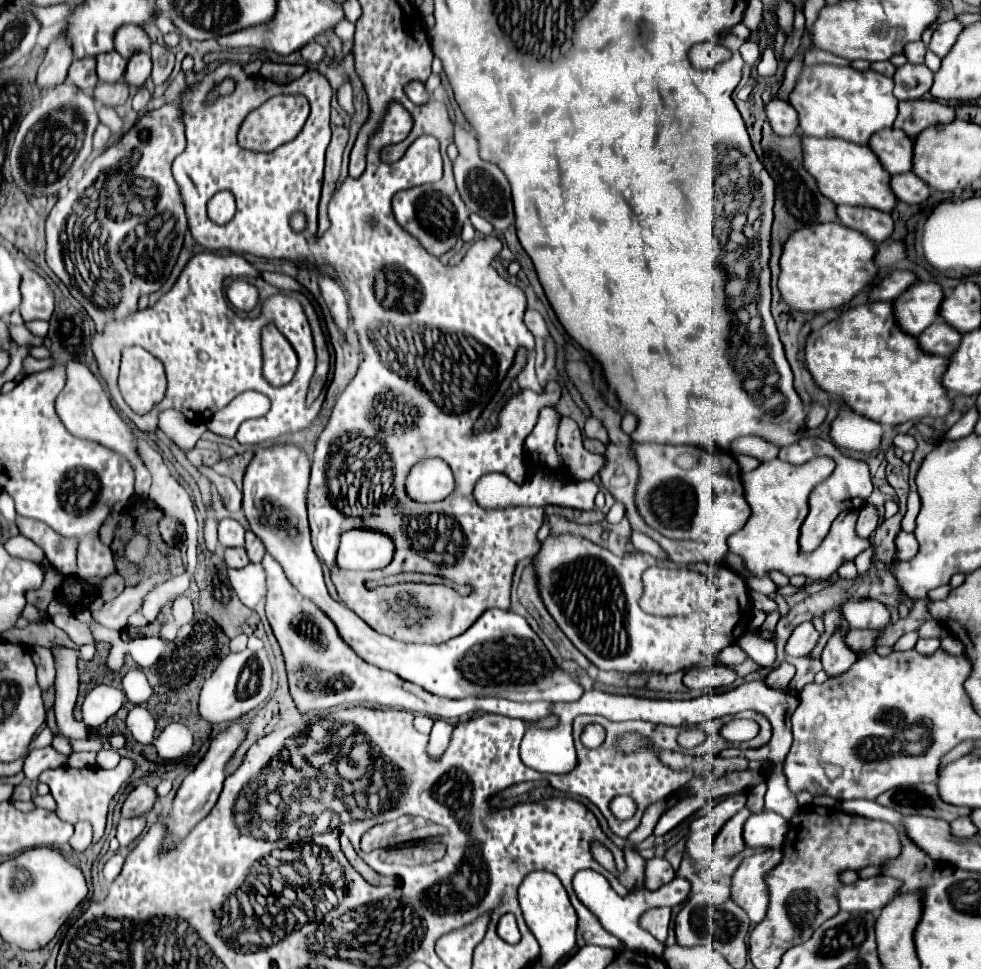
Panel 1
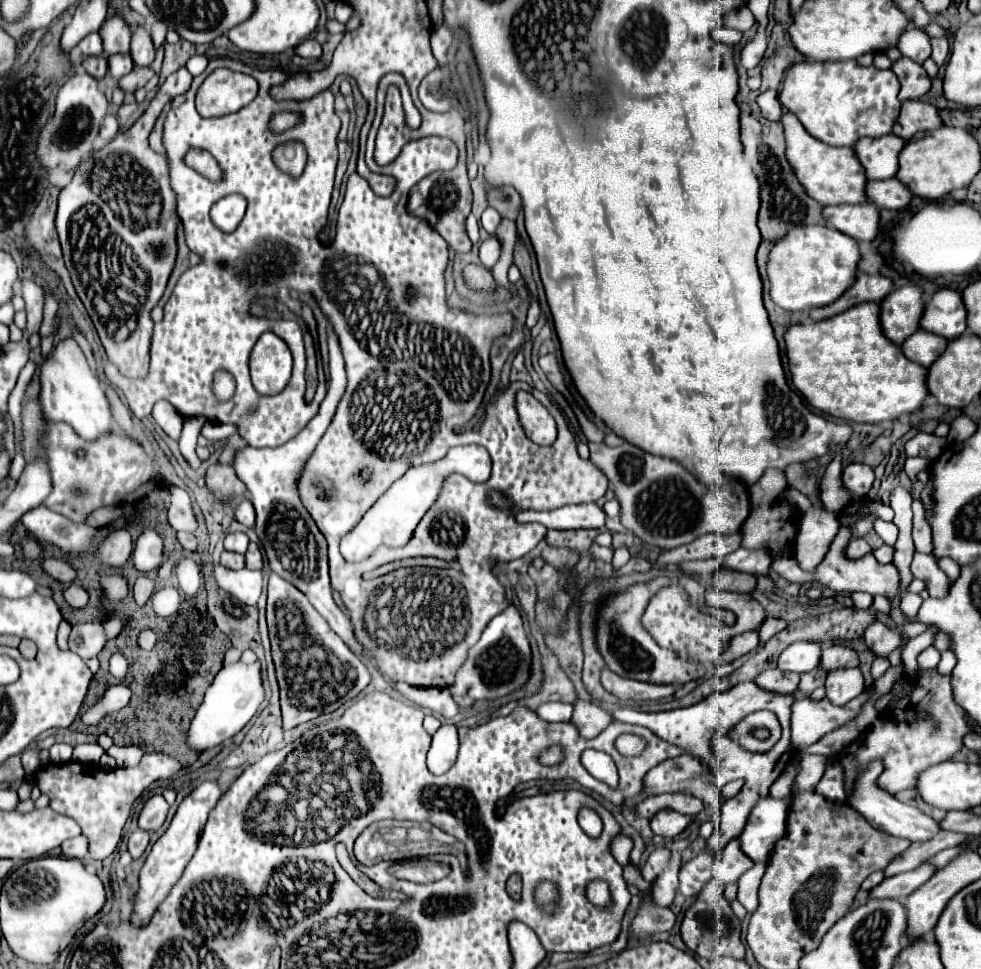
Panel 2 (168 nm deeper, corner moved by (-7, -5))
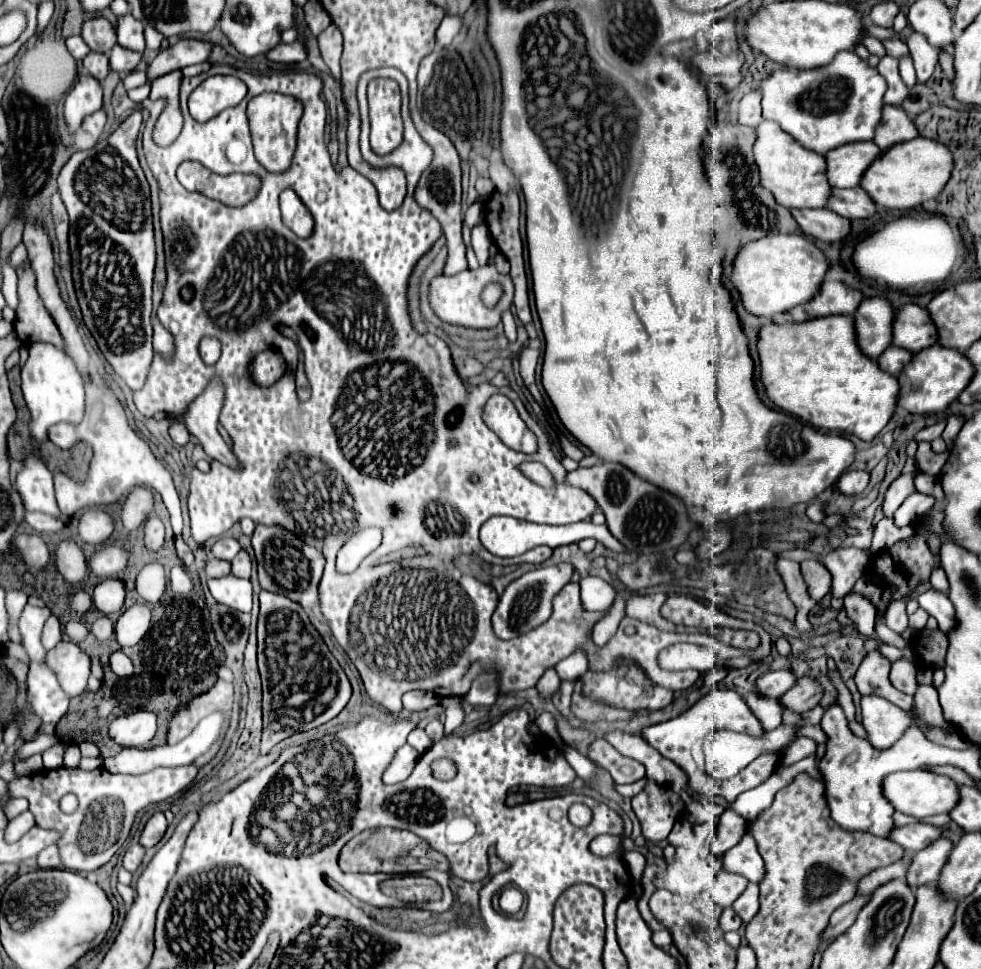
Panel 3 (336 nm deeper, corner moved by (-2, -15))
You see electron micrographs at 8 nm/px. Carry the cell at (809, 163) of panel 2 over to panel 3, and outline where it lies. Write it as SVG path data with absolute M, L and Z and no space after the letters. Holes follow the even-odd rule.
M763 121L757 127L757 143L753 147L755 163L761 171L761 185L769 189L777 203L789 209L813 209L813 207L827 207L829 201L829 181L825 179L825 157L817 155L801 147L791 135L785 135L781 127L773 121Z

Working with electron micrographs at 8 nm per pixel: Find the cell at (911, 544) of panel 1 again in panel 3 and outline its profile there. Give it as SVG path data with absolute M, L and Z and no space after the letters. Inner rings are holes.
M929 589L929 591L925 591L917 601L919 601L919 605L921 605L931 617L937 619L939 629L941 629L943 633L947 633L947 631L955 625L955 609L953 609L953 605L951 605L951 601L949 601L949 597L947 597L945 593L935 591L935 589Z

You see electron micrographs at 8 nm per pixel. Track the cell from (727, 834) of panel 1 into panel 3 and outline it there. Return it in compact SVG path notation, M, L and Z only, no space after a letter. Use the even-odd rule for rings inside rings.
M721 869L721 871L717 871L715 881L709 885L709 895L717 905L729 907L745 891L747 883L749 881L745 877L739 877L739 875L733 875L733 873Z

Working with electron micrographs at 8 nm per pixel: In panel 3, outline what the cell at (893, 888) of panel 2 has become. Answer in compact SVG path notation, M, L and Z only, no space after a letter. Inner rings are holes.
M937 839L931 843L927 849L915 853L909 871L907 871L907 881L911 889L917 889L919 885L933 885L939 881L939 873L943 865L947 863L949 851L953 843L949 839Z

